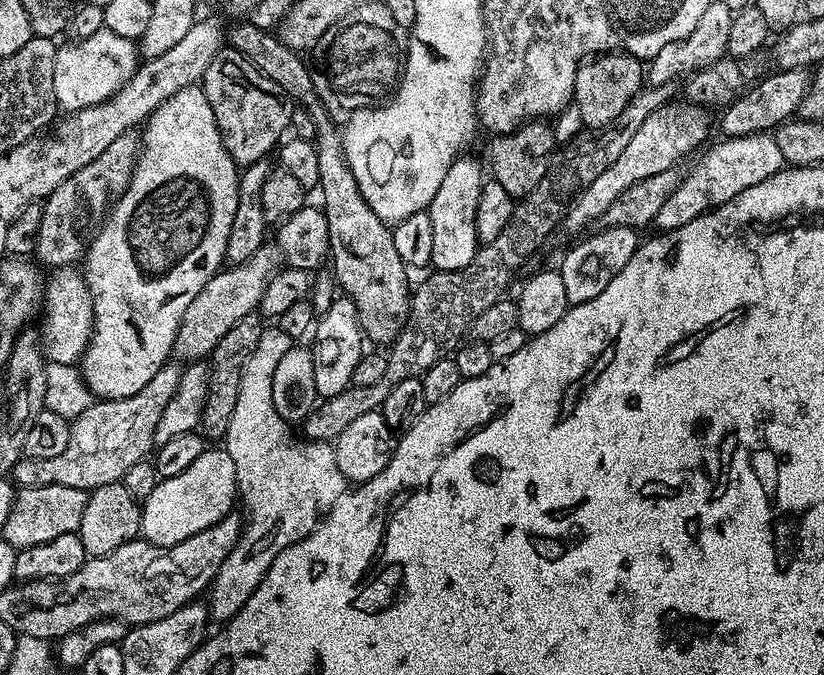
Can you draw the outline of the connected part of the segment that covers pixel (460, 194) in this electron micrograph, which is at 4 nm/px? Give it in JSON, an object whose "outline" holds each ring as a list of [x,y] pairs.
{"outline":[[[468,154],[461,155],[446,170],[446,178],[442,178],[442,186],[438,186],[438,194],[430,202],[431,228],[431,267],[437,272],[446,270],[462,270],[462,266],[470,266],[474,262],[474,254],[481,242],[476,233],[474,218],[478,218],[478,198],[482,198],[482,186],[486,179],[485,169]]]}

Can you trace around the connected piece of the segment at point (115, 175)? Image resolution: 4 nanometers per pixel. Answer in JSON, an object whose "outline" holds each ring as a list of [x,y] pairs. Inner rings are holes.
{"outline":[[[136,128],[126,129],[122,134],[118,134],[118,138],[114,138],[114,142],[110,142],[110,146],[106,146],[106,150],[102,150],[102,154],[98,154],[98,158],[94,158],[94,162],[86,162],[82,170],[70,174],[70,178],[66,178],[66,182],[62,182],[62,186],[58,186],[58,190],[54,190],[43,201],[42,226],[38,226],[38,242],[34,253],[35,259],[41,265],[44,263],[48,270],[55,270],[83,261],[92,237],[104,223],[104,217],[108,215],[116,197],[126,190],[136,169],[136,160],[140,157],[141,147],[141,133]]]}

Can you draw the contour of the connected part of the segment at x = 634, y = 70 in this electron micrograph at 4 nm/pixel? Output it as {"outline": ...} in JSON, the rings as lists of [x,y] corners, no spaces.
{"outline":[[[609,52],[589,59],[580,65],[574,78],[574,94],[572,99],[578,106],[578,114],[582,114],[585,129],[604,128],[612,124],[626,106],[646,84],[645,65],[636,56],[626,52]]]}

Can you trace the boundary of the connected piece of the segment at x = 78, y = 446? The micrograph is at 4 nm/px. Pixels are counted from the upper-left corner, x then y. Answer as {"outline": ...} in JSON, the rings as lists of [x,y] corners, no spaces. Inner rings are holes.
{"outline":[[[175,363],[165,364],[162,370],[158,370],[158,374],[154,374],[154,378],[150,378],[150,382],[146,382],[146,386],[142,390],[138,390],[138,394],[134,394],[130,398],[97,399],[86,410],[82,410],[82,414],[78,414],[76,420],[71,421],[70,442],[66,445],[66,450],[62,450],[62,454],[56,455],[55,458],[22,459],[12,468],[11,479],[20,488],[53,484],[54,486],[74,486],[91,490],[98,486],[121,483],[126,470],[130,470],[130,466],[134,466],[134,462],[145,459],[153,451],[154,430],[158,430],[158,422],[162,418],[170,398],[174,398],[180,385],[182,368],[179,363],[176,363],[177,365]]]}

